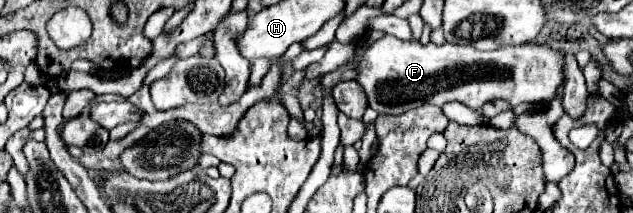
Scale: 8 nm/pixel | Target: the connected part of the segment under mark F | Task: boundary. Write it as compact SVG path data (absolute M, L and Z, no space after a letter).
M383 36L377 42L373 42L361 62L355 66L358 71L357 81L365 90L369 106L377 112L395 114L405 112L411 108L417 108L425 102L431 102L435 106L443 106L447 102L461 102L473 110L479 110L485 100L509 100L513 106L521 102L551 102L557 98L559 86L565 82L563 70L565 70L565 56L559 50L553 50L547 44L521 44L513 48L497 48L491 52L481 52L471 46L459 46L459 44L421 44L417 40L399 40L395 36Z

